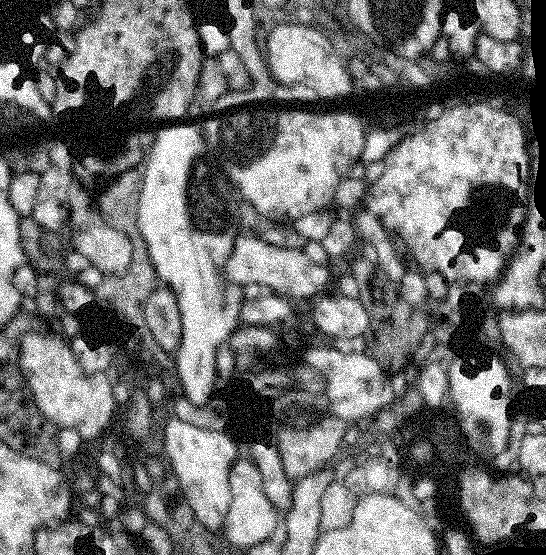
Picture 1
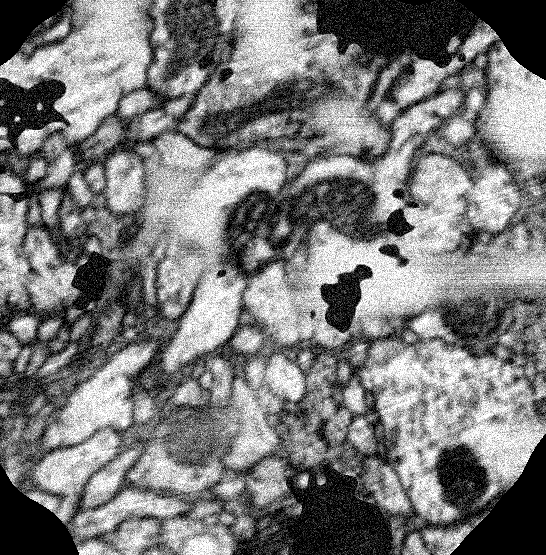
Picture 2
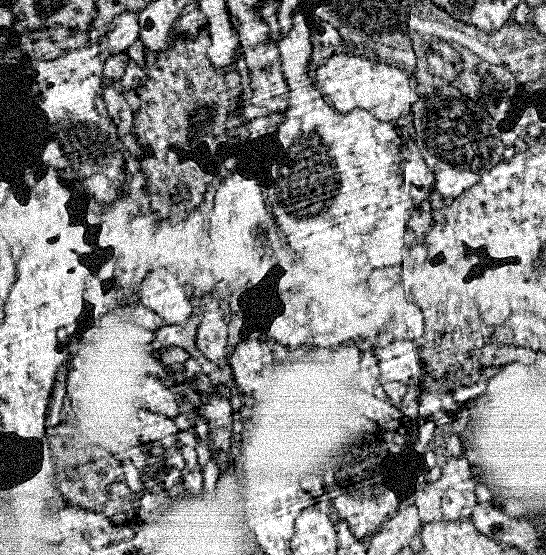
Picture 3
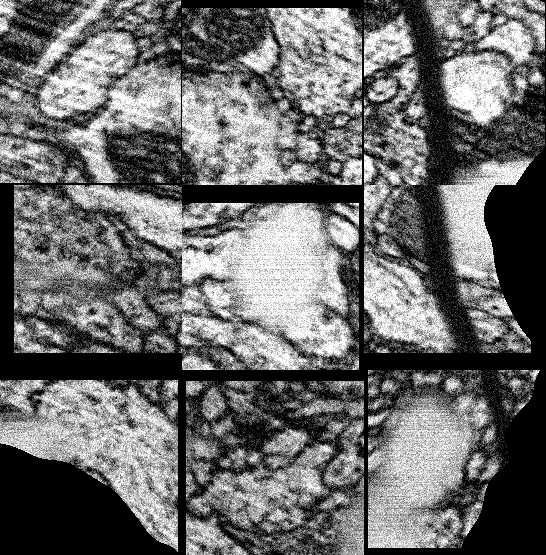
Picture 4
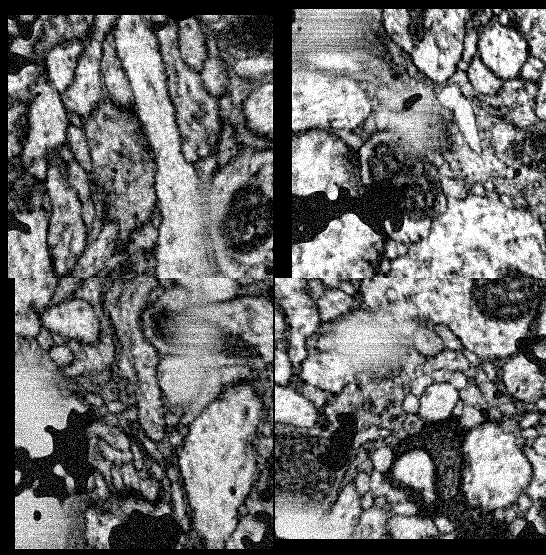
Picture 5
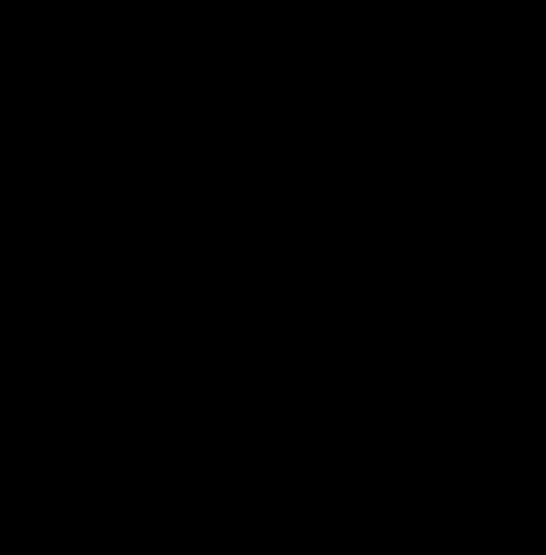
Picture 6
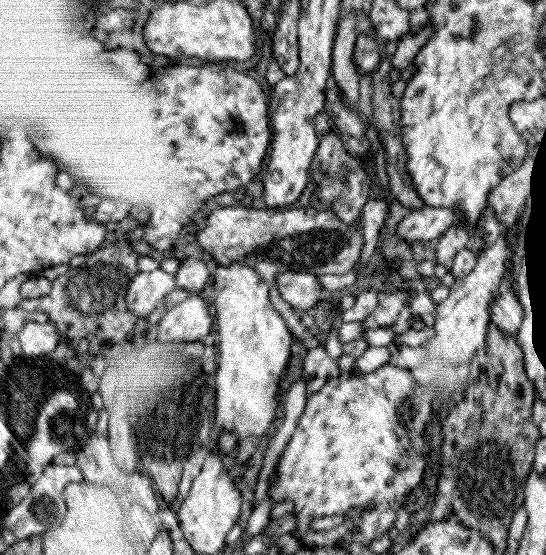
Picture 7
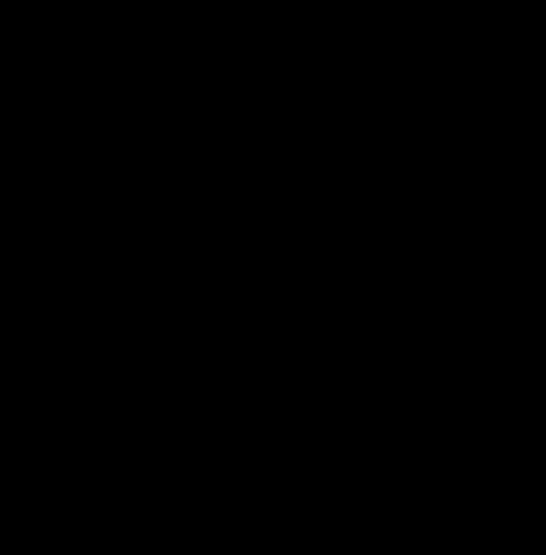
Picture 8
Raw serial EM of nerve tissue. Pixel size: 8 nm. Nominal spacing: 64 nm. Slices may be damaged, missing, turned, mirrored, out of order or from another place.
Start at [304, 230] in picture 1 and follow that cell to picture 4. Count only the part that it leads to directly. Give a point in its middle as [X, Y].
[288, 139]

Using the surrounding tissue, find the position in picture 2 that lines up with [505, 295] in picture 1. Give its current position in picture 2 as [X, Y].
[425, 535]

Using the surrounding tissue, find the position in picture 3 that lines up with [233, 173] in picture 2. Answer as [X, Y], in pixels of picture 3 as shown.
[225, 230]

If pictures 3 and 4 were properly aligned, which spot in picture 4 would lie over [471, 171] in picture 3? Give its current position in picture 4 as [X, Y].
[265, 39]

